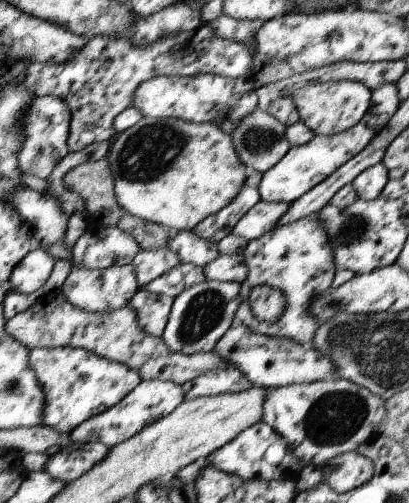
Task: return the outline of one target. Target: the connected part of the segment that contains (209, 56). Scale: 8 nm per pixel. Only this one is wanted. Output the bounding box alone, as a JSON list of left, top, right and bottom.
[22,25,252,152]

